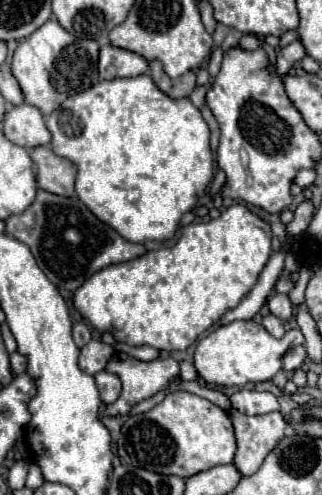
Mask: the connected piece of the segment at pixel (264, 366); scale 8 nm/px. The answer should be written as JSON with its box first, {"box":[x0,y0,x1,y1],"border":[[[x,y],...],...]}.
{"box":[195,320,303,386],"border":[[[235,320],[227,326],[213,328],[195,348],[195,368],[199,376],[207,382],[221,386],[245,386],[249,382],[271,380],[281,370],[281,358],[293,346],[303,344],[303,334],[299,328],[285,332],[283,338],[273,338],[255,320]]]}

